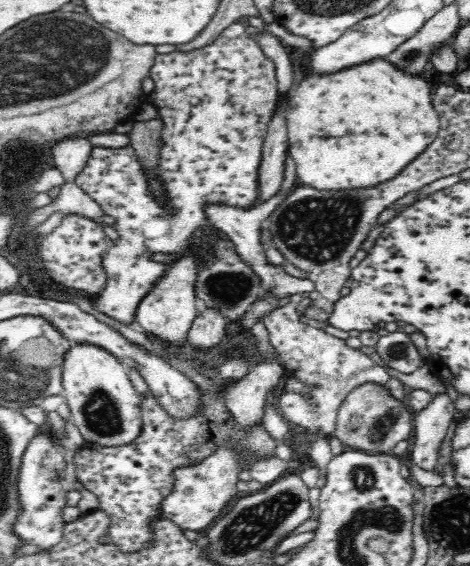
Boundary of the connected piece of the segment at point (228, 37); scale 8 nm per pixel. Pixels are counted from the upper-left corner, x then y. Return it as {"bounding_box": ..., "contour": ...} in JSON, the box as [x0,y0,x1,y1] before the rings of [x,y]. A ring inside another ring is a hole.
{"bounding_box":[74,22,279,326],"contour":[[[235,22],[226,27],[211,45],[193,51],[161,53],[150,70],[148,80],[154,85],[150,102],[158,109],[158,116],[163,121],[160,134],[161,159],[157,174],[166,184],[168,199],[172,199],[173,203],[171,209],[159,207],[155,196],[151,196],[146,176],[142,174],[137,156],[129,143],[121,149],[92,146],[85,167],[75,176],[74,183],[99,204],[105,214],[117,220],[113,227],[118,231],[120,240],[113,241],[107,255],[103,255],[107,287],[98,294],[95,308],[121,325],[129,326],[136,320],[139,303],[153,291],[155,283],[165,275],[168,268],[169,264],[148,260],[149,253],[176,251],[179,255],[185,245],[191,243],[191,235],[208,224],[202,209],[209,201],[248,209],[257,203],[257,174],[262,147],[269,123],[276,113],[279,93],[275,64],[263,54],[255,36],[249,37],[245,33],[247,28],[244,22]]]}

